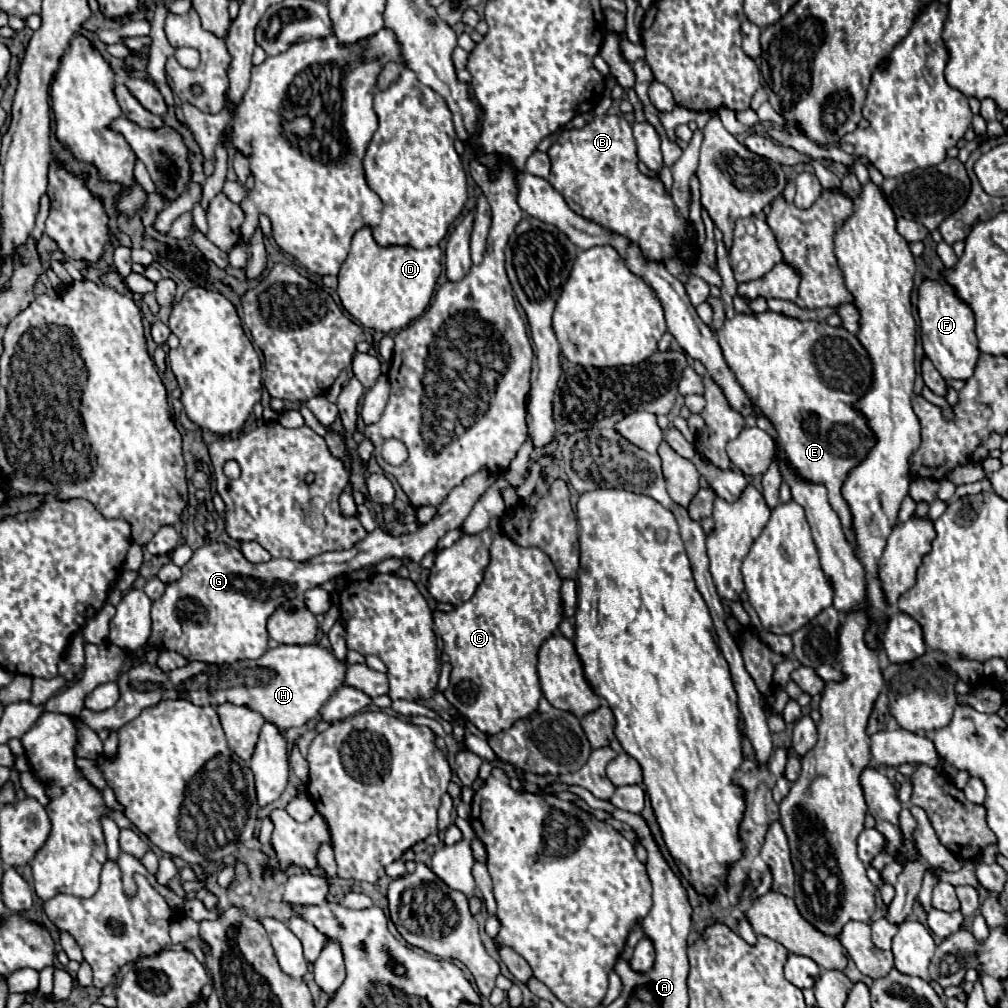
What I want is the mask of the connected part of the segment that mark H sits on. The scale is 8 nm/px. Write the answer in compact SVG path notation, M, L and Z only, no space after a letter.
M309 643L309 645L279 645L275 649L269 649L261 659L257 661L237 661L235 665L203 665L203 663L189 663L183 669L175 669L171 673L163 673L159 667L151 667L149 663L141 661L135 663L127 673L119 675L119 689L121 689L121 701L119 705L125 707L125 717L129 715L129 721L135 719L145 707L157 705L161 699L189 699L197 705L221 705L221 703L235 703L235 705L249 705L255 711L259 711L265 721L277 723L283 731L289 727L303 727L309 719L317 717L319 709L325 705L325 701L345 683L345 671L347 663L339 661L329 649Z

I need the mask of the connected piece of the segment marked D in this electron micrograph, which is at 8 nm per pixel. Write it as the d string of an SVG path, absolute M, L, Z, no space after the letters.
M361 227L353 235L351 251L339 271L337 293L343 307L365 327L375 331L399 331L417 319L429 305L437 277L441 273L441 249L439 247L381 247L373 239L371 227Z

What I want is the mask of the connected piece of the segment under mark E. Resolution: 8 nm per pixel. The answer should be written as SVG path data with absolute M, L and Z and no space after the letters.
M773 311L761 315L735 315L733 319L727 319L717 333L717 341L727 367L743 387L749 401L761 409L761 413L779 433L787 467L799 479L827 487L831 507L839 515L845 533L853 537L853 515L841 495L841 487L851 469L855 469L875 445L875 435L869 429L867 419L855 409L855 403L869 391L873 383L873 367L865 347L843 327L831 327L819 321L799 321Z

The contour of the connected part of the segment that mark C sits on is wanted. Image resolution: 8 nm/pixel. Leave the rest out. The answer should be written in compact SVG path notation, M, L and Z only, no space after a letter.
M497 533L491 545L491 561L475 595L469 601L457 605L451 613L441 613L435 609L433 619L437 633L443 639L443 649L453 665L451 683L443 695L471 725L475 725L485 735L495 735L499 731L507 731L515 721L525 719L537 711L537 703L541 699L537 653L541 643L557 633L563 619L561 579L549 555L537 547L519 547L505 535Z

